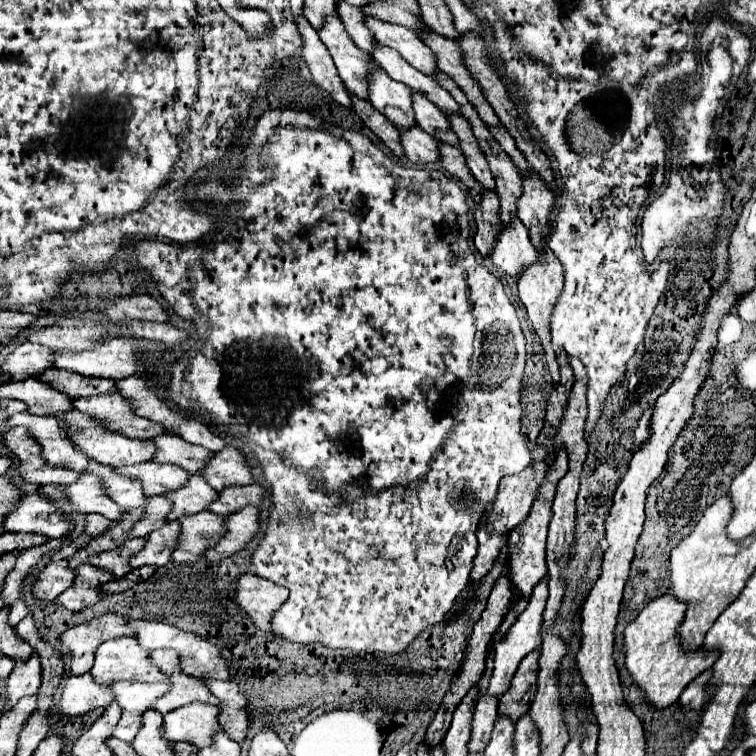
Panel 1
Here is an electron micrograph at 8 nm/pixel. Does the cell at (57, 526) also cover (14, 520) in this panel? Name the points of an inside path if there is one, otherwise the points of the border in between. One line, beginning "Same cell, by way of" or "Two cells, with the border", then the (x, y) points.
Same cell, by way of (18, 523)

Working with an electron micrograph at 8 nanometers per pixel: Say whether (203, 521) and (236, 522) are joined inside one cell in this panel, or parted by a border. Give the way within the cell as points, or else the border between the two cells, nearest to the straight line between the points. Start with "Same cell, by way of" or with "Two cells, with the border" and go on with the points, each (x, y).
Two cells, with the border (202, 560), (201, 555), (205, 552), (205, 547), (209, 547), (210, 544), (216, 543), (217, 539), (220, 539), (223, 530), (222, 518)

